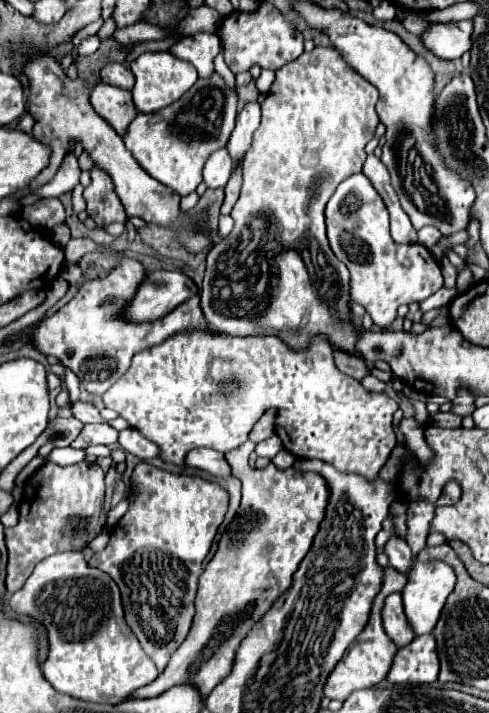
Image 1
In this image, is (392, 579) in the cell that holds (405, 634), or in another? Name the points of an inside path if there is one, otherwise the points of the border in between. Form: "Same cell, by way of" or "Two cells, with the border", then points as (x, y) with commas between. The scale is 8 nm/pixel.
Two cells, with the border (398, 648), (393, 643), (393, 641), (391, 641), (391, 638), (385, 633), (382, 624), (381, 613), (385, 599), (391, 593), (401, 592)

